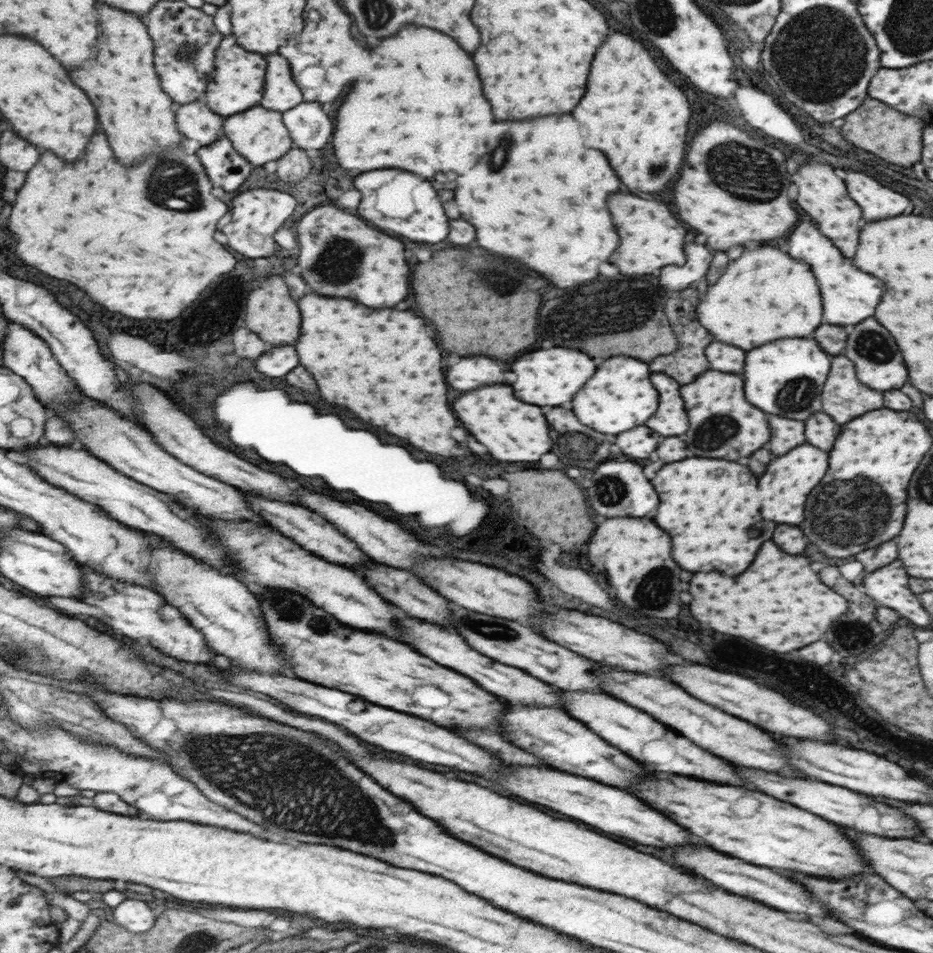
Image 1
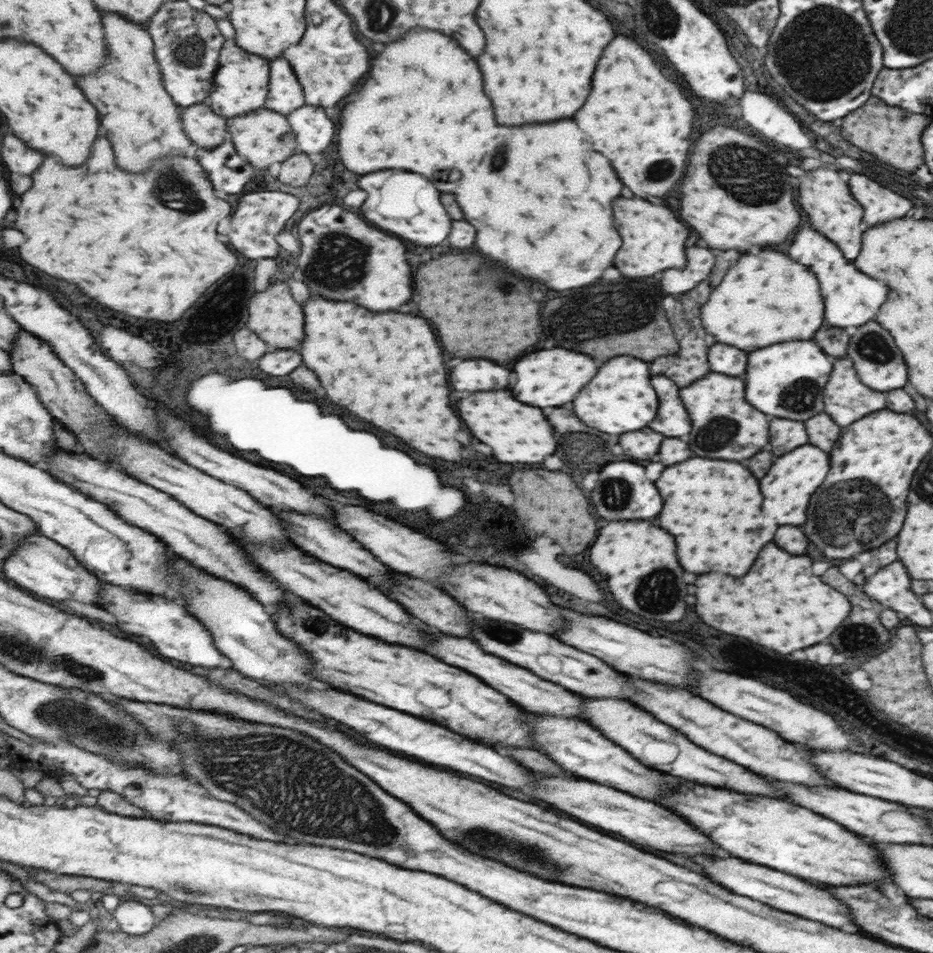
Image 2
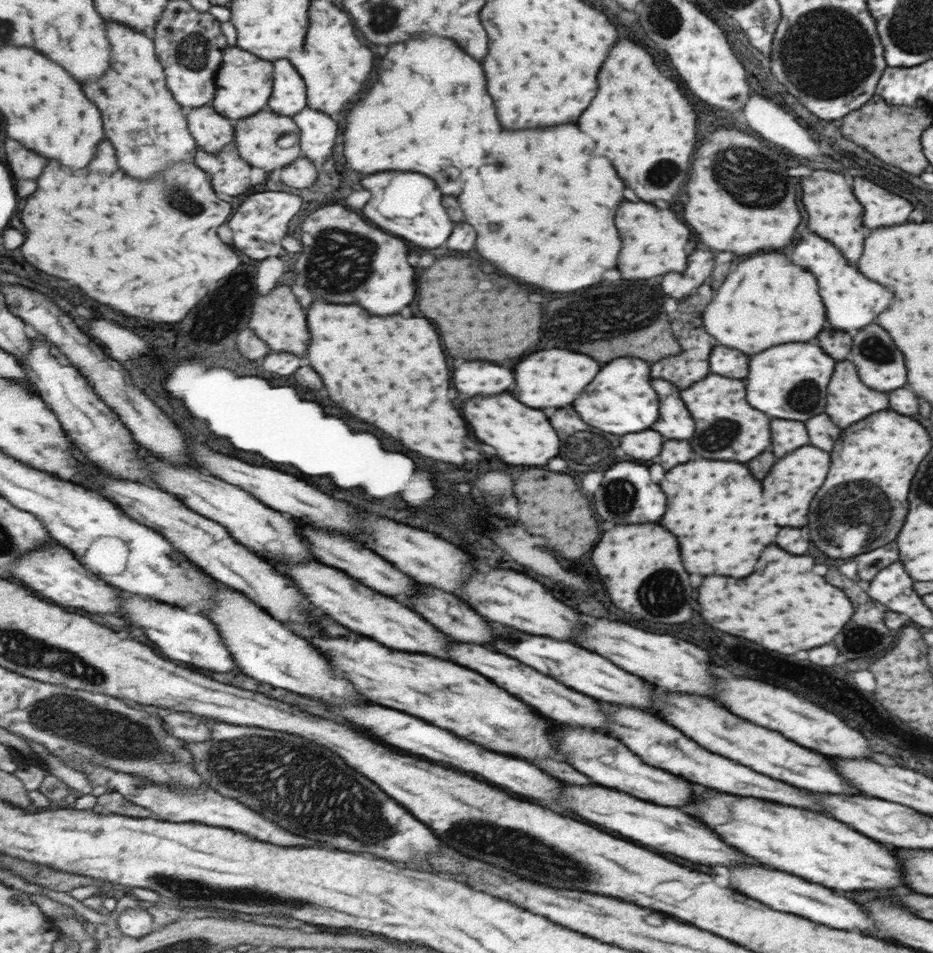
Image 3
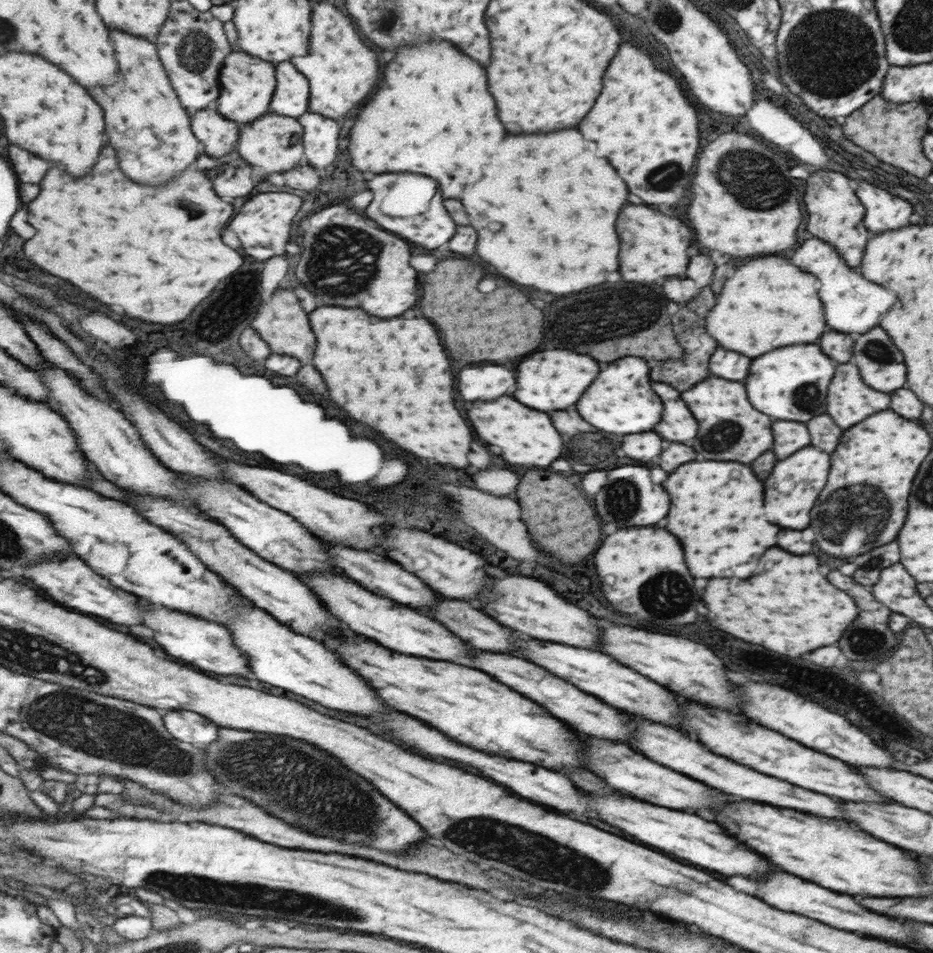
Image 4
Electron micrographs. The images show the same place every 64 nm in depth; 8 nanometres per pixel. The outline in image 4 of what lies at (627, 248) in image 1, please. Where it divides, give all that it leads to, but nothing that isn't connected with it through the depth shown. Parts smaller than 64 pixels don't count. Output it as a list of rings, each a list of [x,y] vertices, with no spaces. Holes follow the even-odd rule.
[[[627,204],[619,216],[619,240],[623,240],[623,268],[619,274],[625,282],[653,282],[665,276],[683,276],[687,266],[687,252],[691,232],[679,220],[669,218],[643,204]]]

